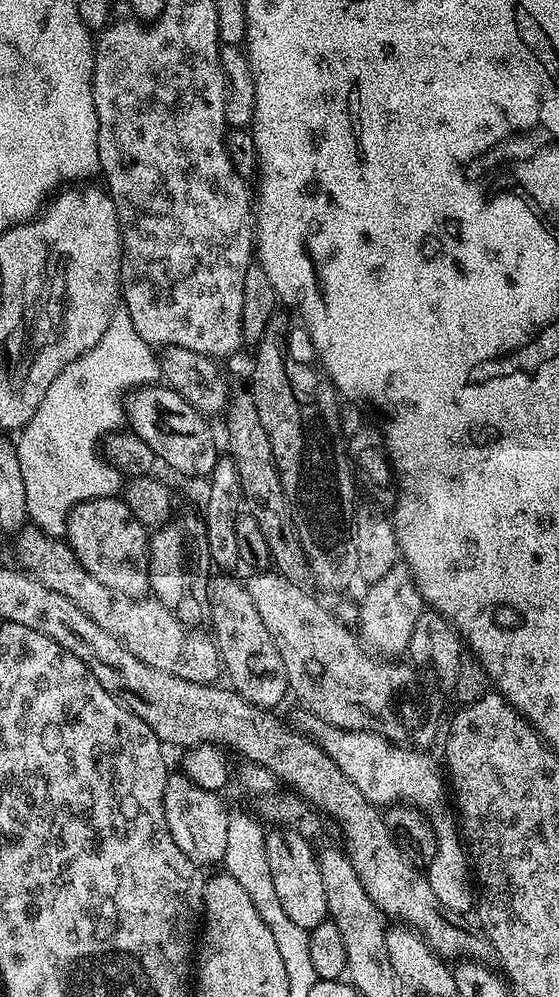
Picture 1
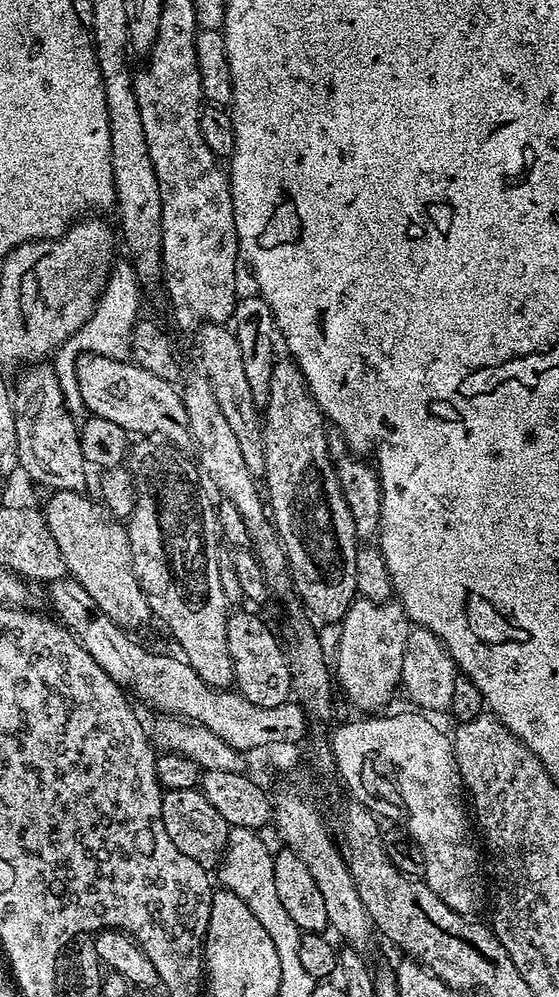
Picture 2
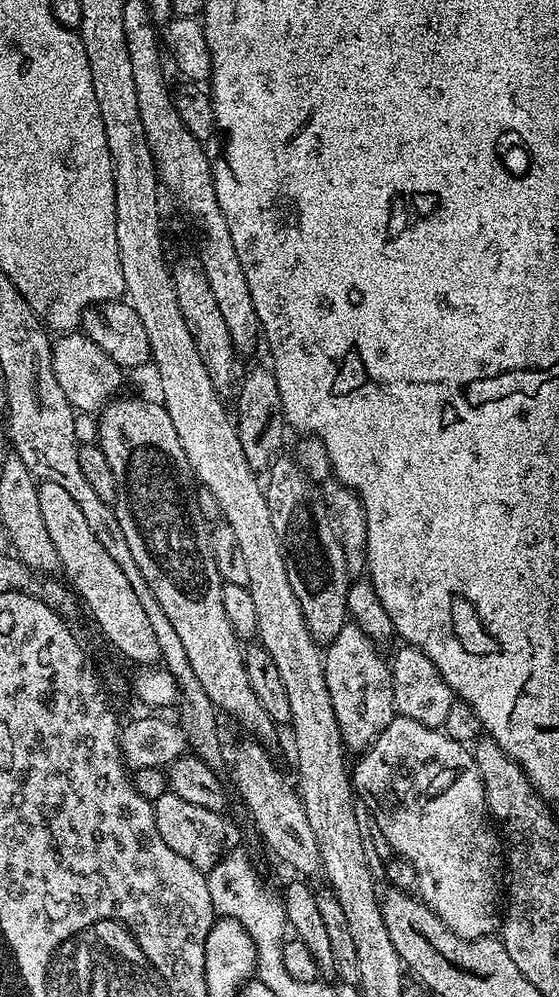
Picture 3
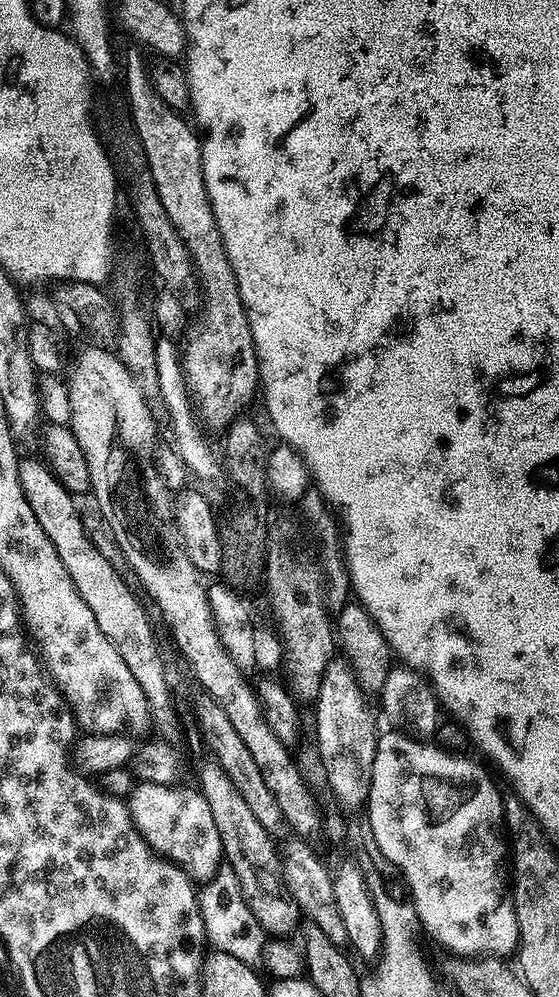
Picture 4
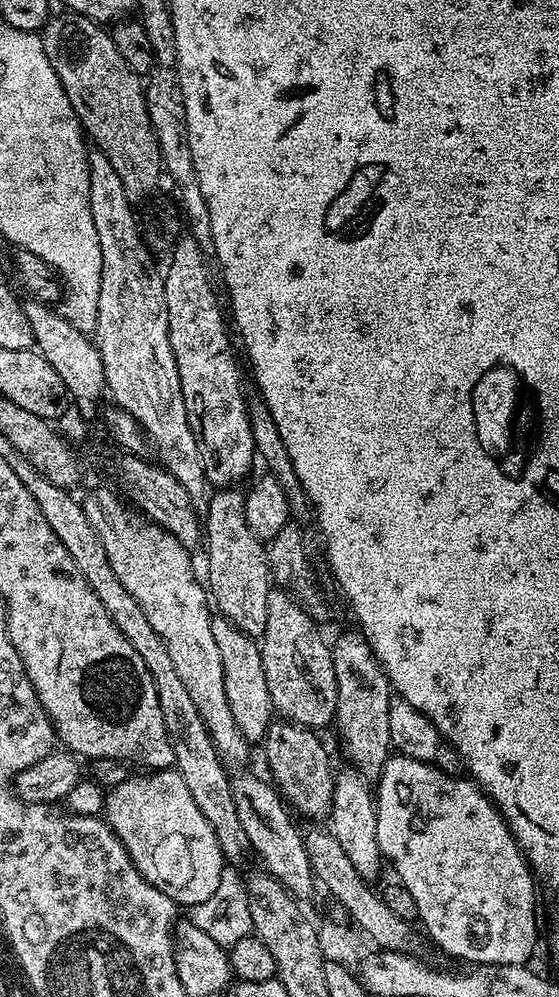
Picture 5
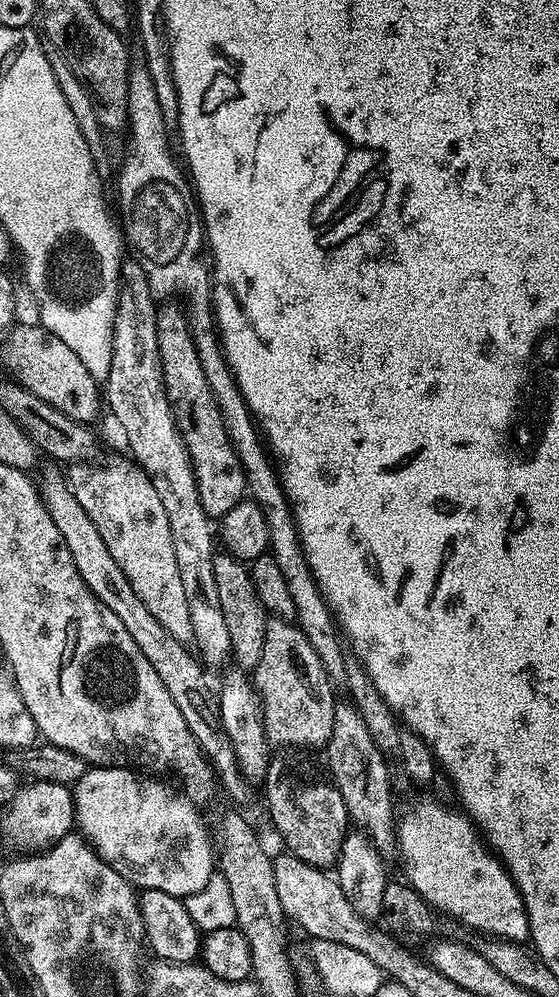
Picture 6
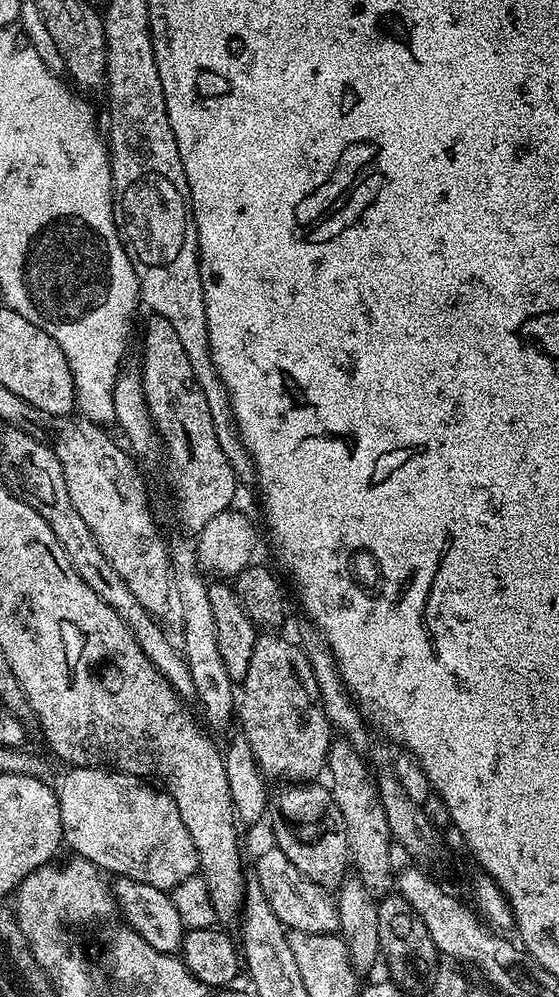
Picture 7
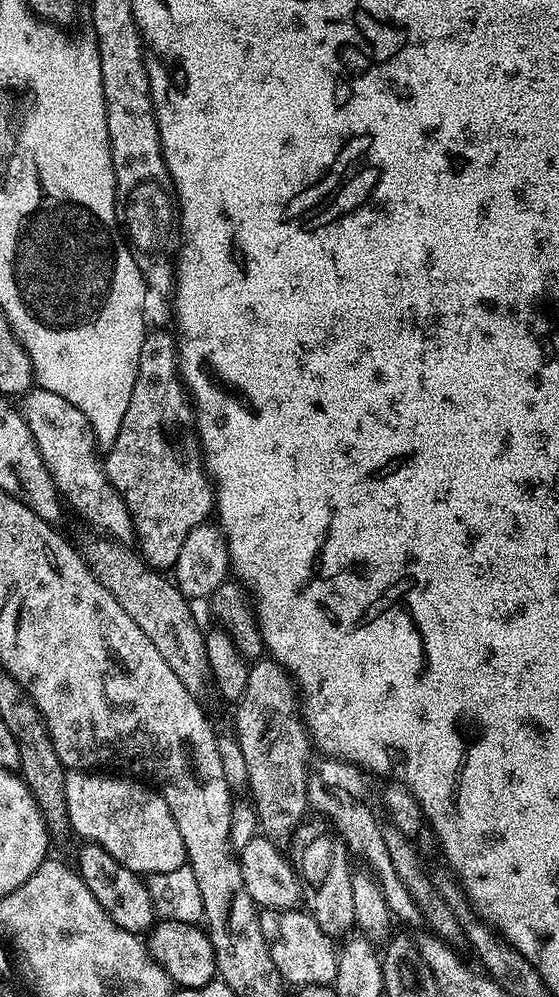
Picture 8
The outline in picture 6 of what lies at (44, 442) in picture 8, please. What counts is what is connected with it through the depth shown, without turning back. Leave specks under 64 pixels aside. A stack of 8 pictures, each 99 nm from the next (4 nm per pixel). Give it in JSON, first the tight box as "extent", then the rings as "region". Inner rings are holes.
{"extent":[69,462,191,637],"region":[[[76,462],[69,467],[71,492],[98,528],[110,557],[121,567],[142,605],[172,637],[191,637],[190,606],[186,604],[182,574],[178,574],[178,562],[174,560],[174,538],[170,536],[170,522],[166,522],[166,510],[162,510],[154,486],[134,468],[92,467],[96,466],[88,462]]]}

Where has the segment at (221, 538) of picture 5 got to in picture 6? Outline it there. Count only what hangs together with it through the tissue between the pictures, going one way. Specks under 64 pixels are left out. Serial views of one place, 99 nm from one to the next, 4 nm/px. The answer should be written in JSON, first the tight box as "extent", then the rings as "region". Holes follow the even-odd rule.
{"extent":[214,550,269,670],"region":[[[228,550],[217,551],[214,558],[214,583],[218,589],[218,606],[222,606],[222,618],[230,630],[230,646],[235,663],[244,670],[255,670],[258,658],[262,658],[262,642],[266,642],[266,626],[269,617],[254,588],[249,565]]]}

